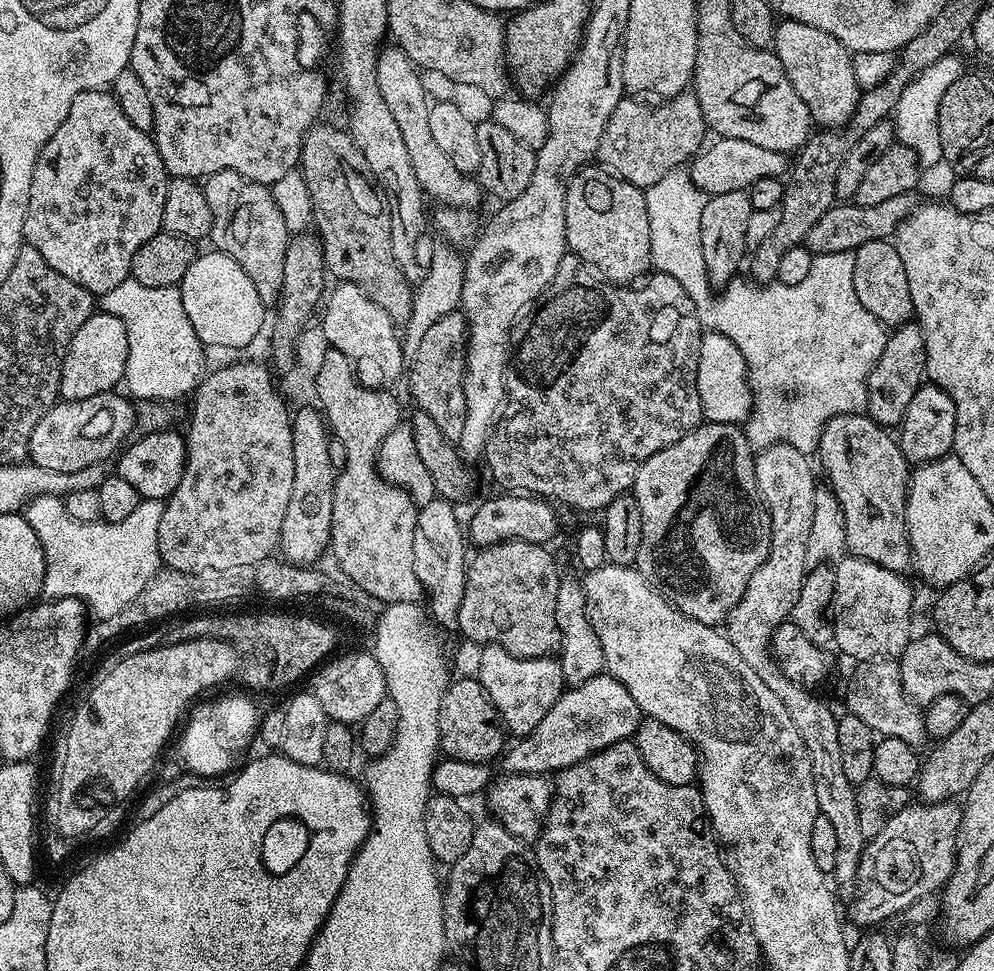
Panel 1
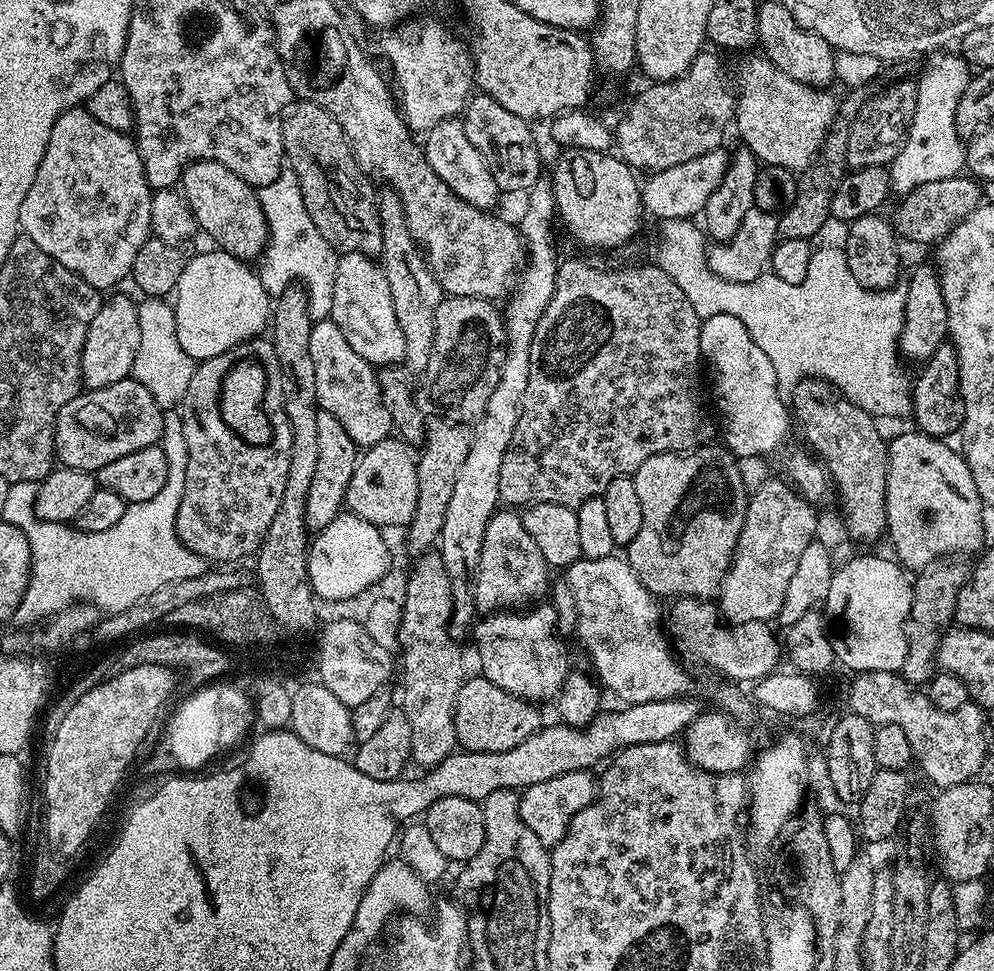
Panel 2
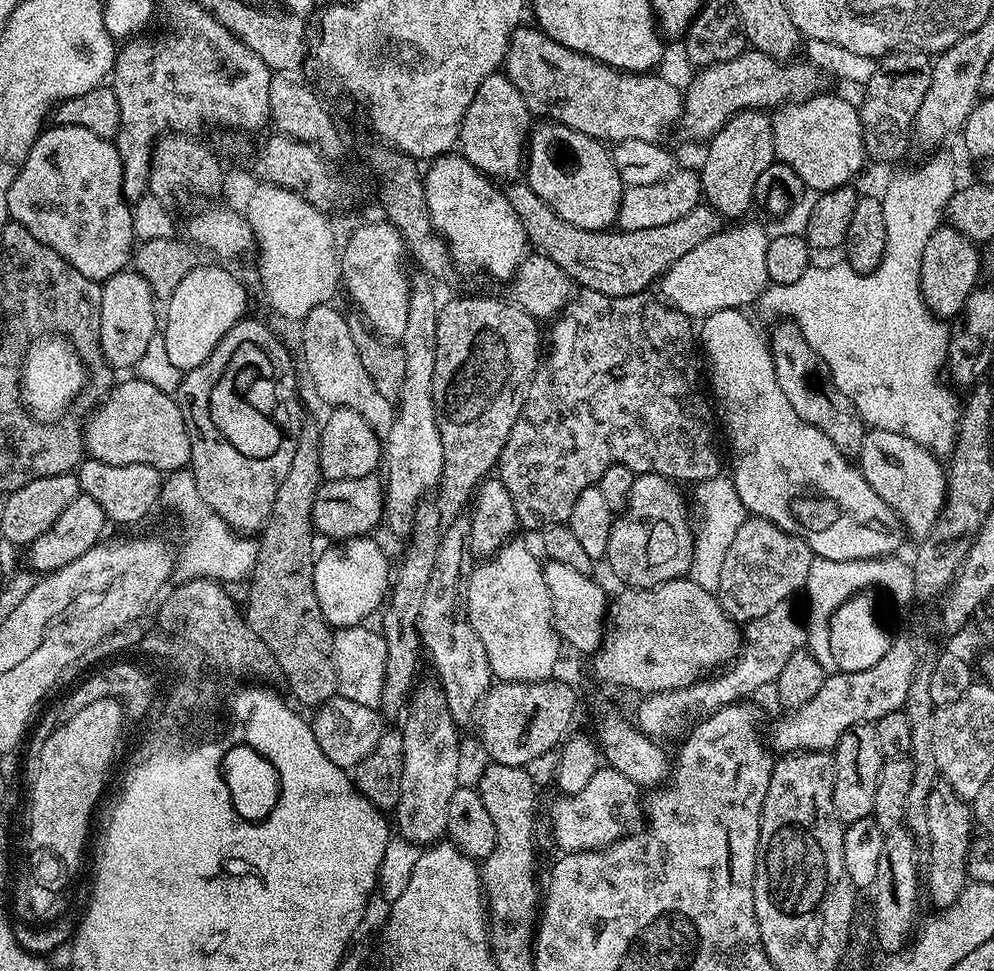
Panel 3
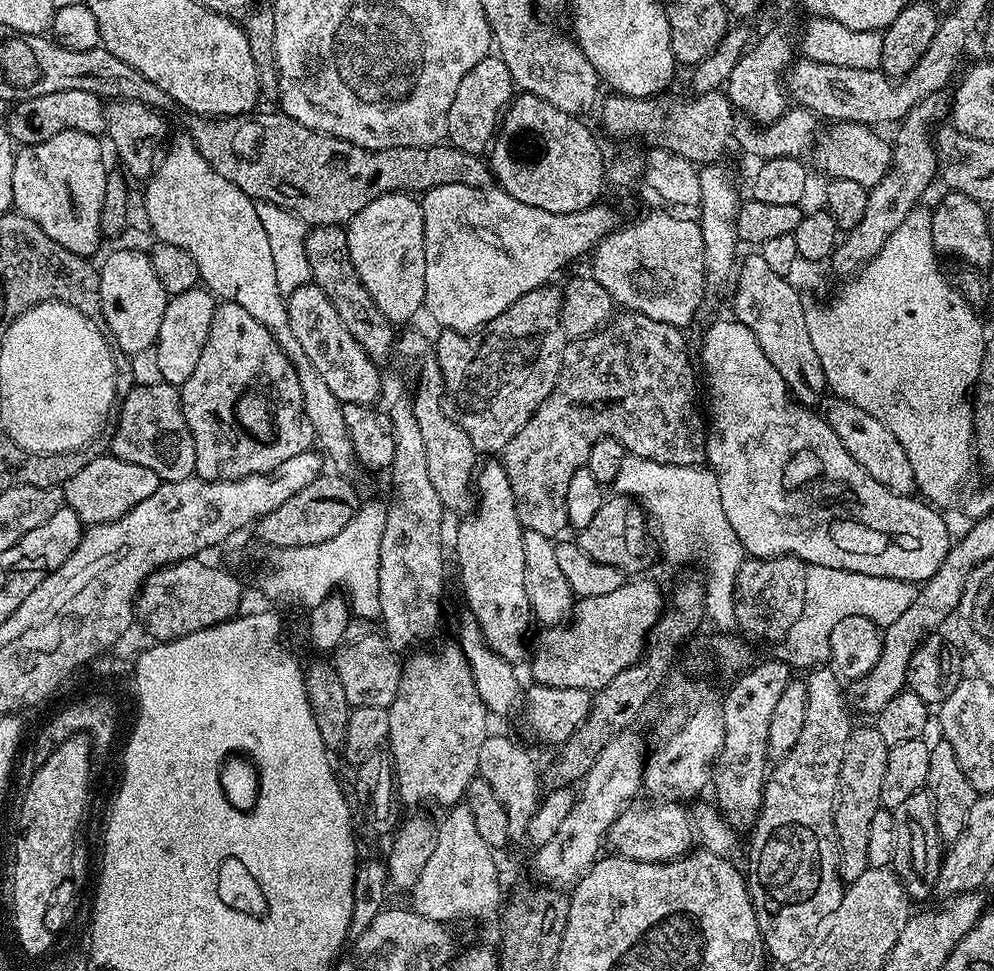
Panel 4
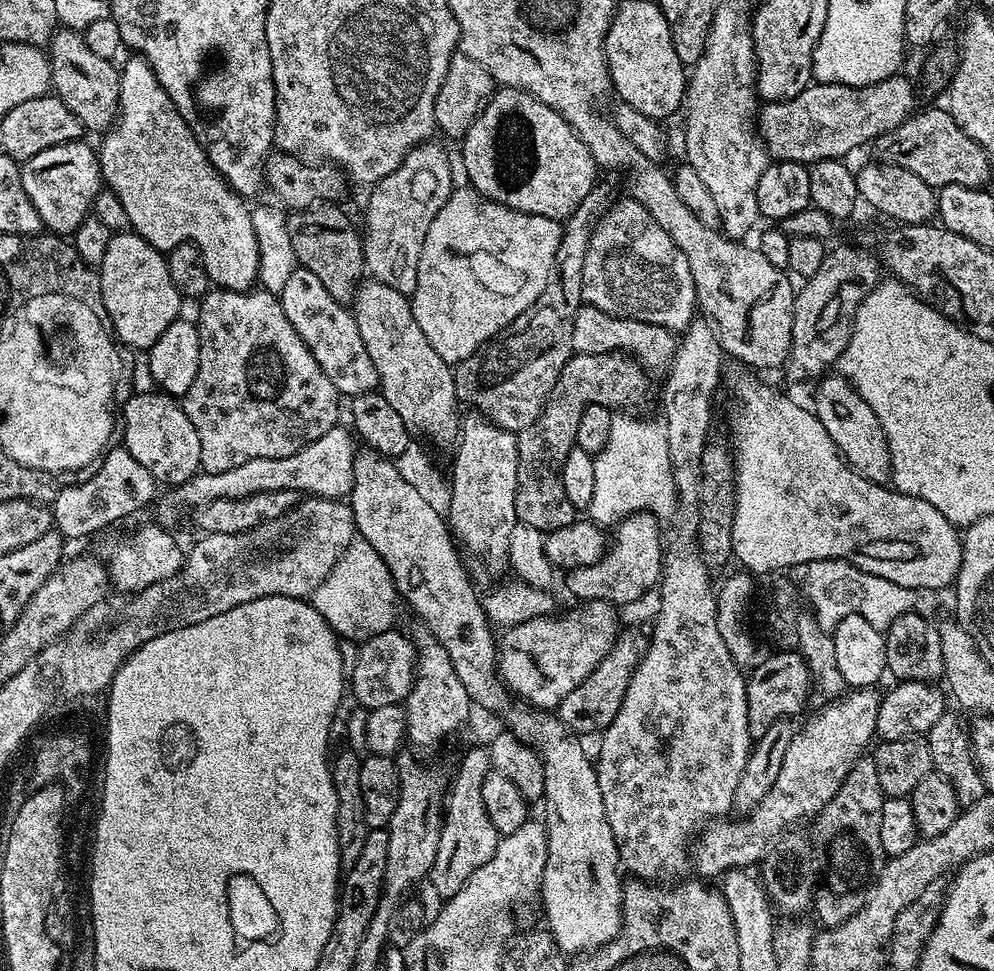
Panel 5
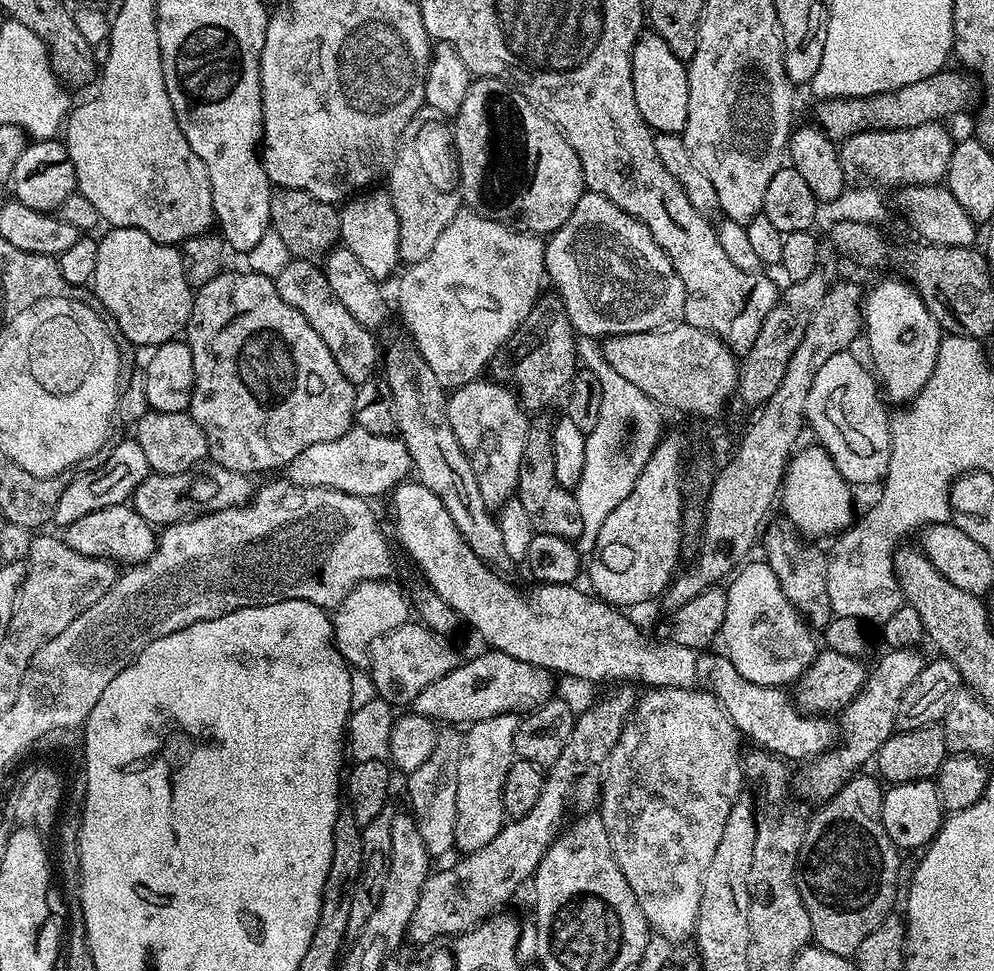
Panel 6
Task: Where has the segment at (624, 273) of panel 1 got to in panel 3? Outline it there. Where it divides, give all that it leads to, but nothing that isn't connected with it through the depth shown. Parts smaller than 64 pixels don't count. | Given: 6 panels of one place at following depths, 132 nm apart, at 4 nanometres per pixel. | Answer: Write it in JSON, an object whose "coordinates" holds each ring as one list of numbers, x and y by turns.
{"coordinates":[[540,122,531,129,526,145,526,183,532,187,534,194,542,198,566,222,582,226,586,230,608,230,616,224,616,215,620,209,620,199,624,193,624,183,620,181,618,170,612,161,611,151,601,141,570,130,565,124]]}

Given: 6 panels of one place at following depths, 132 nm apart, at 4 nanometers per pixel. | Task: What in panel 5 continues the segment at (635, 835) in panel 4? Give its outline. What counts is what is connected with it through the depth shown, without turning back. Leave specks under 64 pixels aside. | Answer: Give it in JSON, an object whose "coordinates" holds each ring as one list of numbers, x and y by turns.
{"coordinates":[[875,687,845,691,843,696,827,703,817,716,805,722,804,729,801,732,799,729,792,737,790,750,786,750,786,758,782,758,782,770,778,770,778,778,774,778,770,794,766,794,766,798,762,798,762,802,758,802,758,806,743,818,736,818,740,820,717,818,695,837,690,848,690,864,691,867,692,864,696,867,697,877,720,878,732,868,751,869,753,867,751,864,759,865,776,841,796,826,799,820,804,820,807,816,809,818,819,816,820,811,830,802,830,798,838,794,838,786,846,782,846,774,850,774,852,767,862,759,873,743,881,698,881,693,876,691]]}

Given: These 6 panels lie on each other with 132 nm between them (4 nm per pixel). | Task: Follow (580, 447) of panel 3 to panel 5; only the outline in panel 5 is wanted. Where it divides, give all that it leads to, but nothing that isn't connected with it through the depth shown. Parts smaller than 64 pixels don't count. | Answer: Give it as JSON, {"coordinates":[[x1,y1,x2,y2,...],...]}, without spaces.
{"coordinates":[[623,352,573,355,566,362,561,383,554,386,542,414,516,436,518,446,518,482,516,483,516,519,526,526,534,526,545,534,570,526,577,519,578,510,566,498,562,486,562,466,566,454,576,447,578,422,582,410,591,404,601,404,613,410,636,410,648,396,649,373,631,356]]}

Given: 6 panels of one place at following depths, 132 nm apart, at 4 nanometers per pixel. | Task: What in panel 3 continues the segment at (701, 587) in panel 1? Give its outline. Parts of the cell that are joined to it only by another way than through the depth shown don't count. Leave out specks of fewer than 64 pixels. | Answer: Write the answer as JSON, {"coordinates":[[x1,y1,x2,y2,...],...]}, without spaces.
{"coordinates":[[642,472,637,475,634,486,630,486,628,504,613,519,610,544,606,546,606,564,621,580,621,585,630,588,653,588,662,582,687,577,691,570,694,524,690,519,690,508,684,505,684,496,677,485,657,472]]}

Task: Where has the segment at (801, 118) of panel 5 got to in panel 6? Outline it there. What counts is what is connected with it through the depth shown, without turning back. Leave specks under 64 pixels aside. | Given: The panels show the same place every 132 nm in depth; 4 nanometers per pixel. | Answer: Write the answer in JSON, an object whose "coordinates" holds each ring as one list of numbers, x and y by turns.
{"coordinates":[[948,71,935,72,924,80,910,82,893,92,879,92,873,96,846,96,834,100,821,99,817,103,820,105,816,108,815,123,821,132,837,142,843,142,854,134,874,128,913,128,947,121,947,116,956,116,968,107,971,109,978,96,978,88,971,75,963,71]]}

